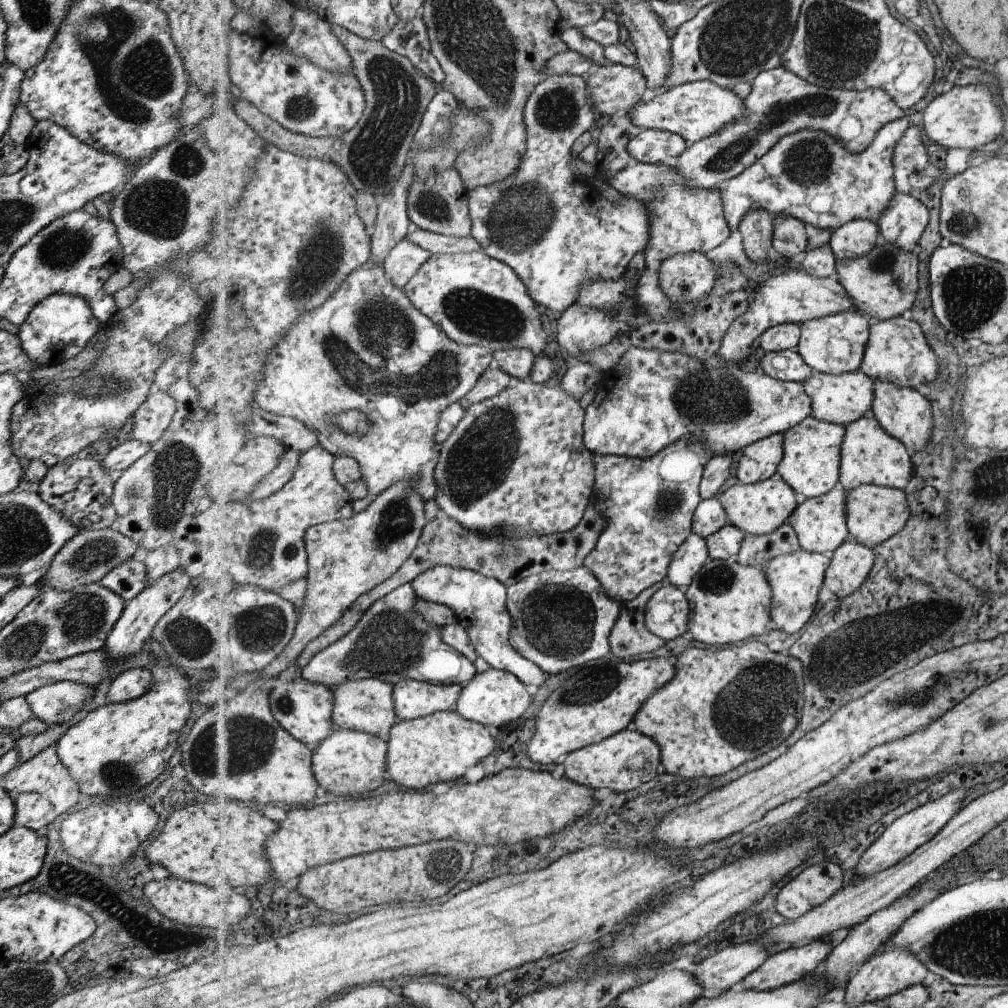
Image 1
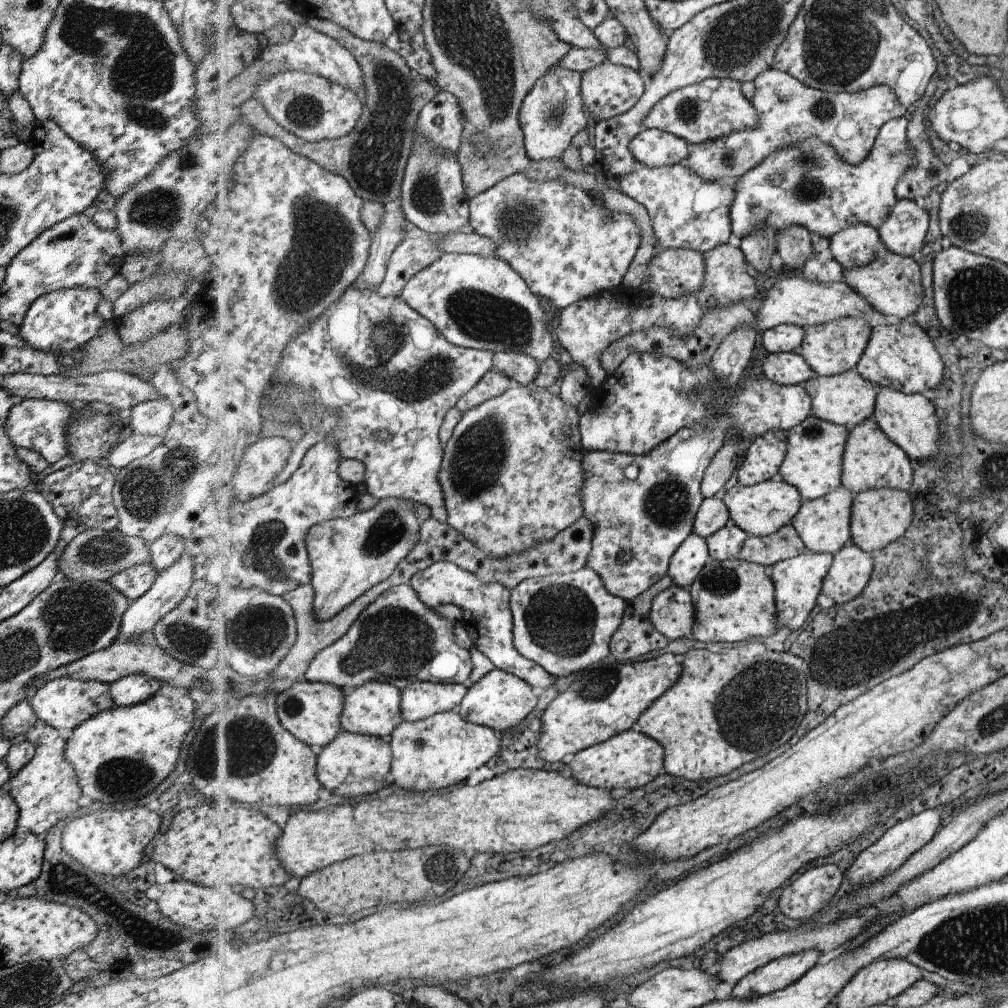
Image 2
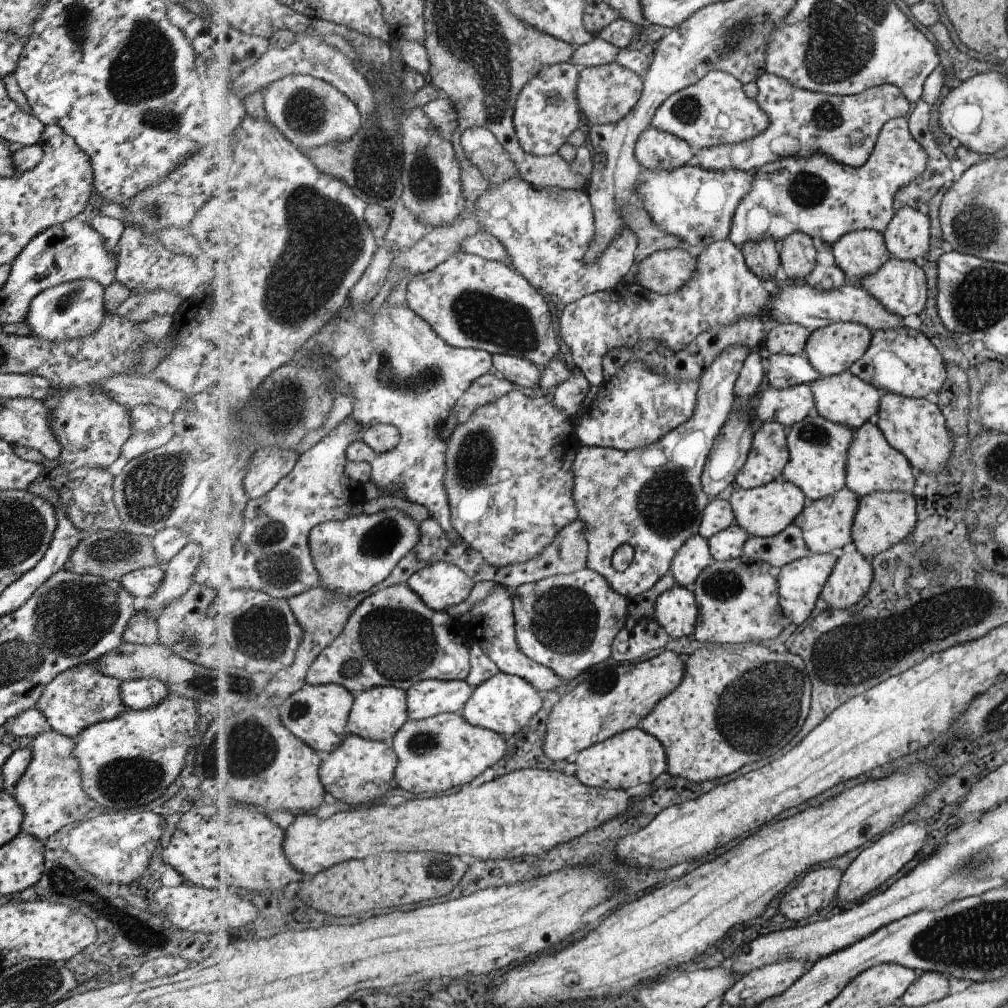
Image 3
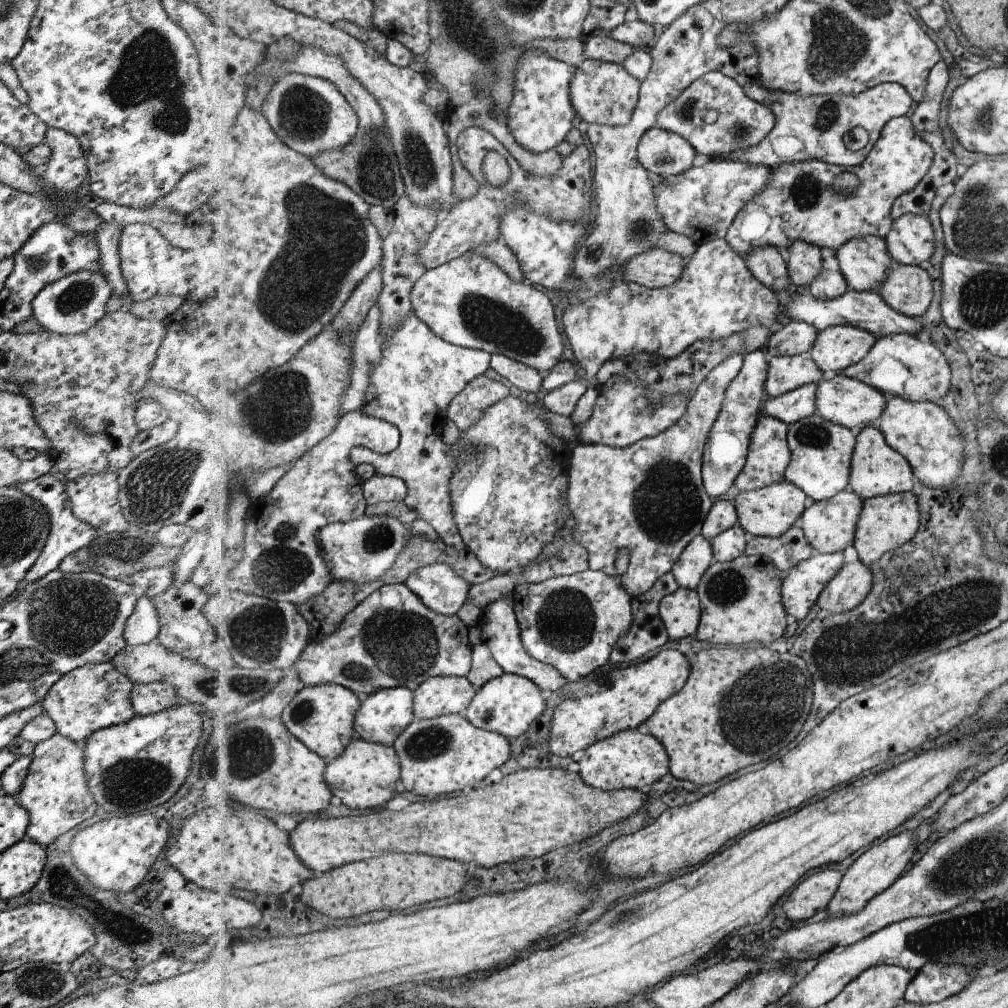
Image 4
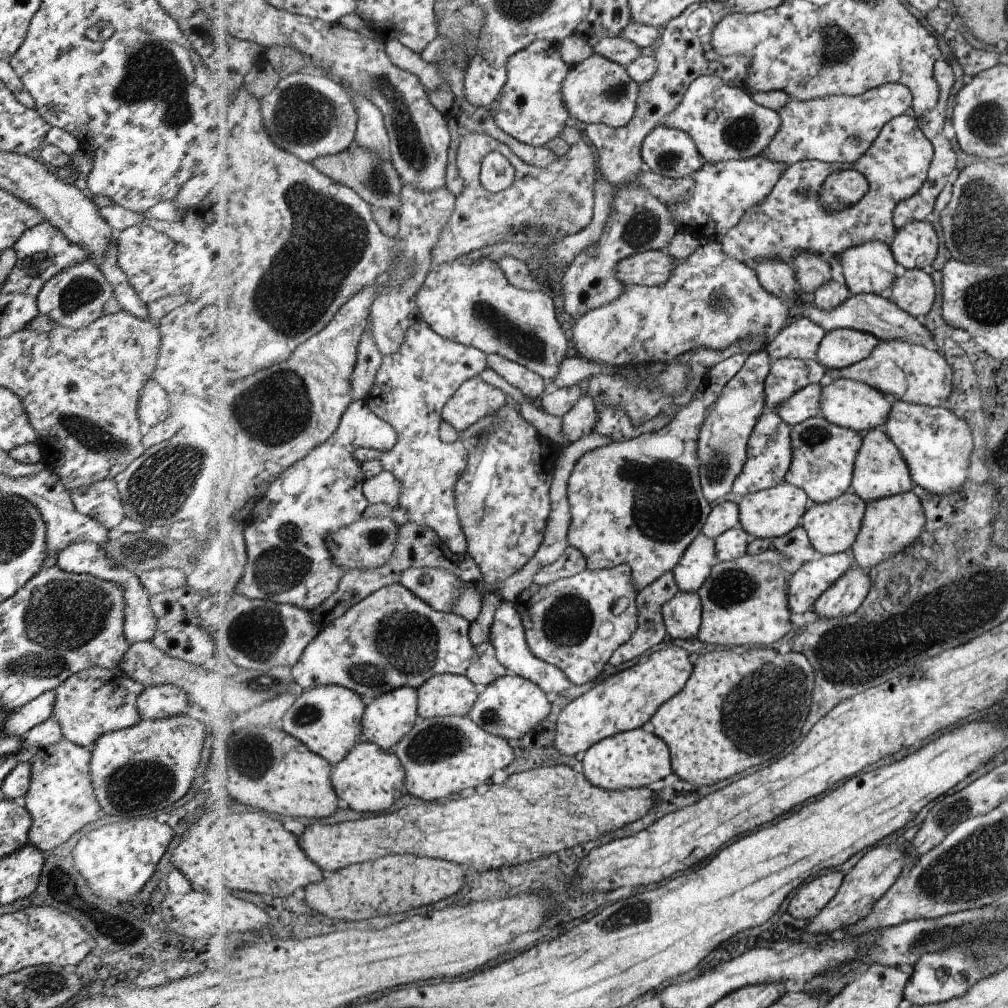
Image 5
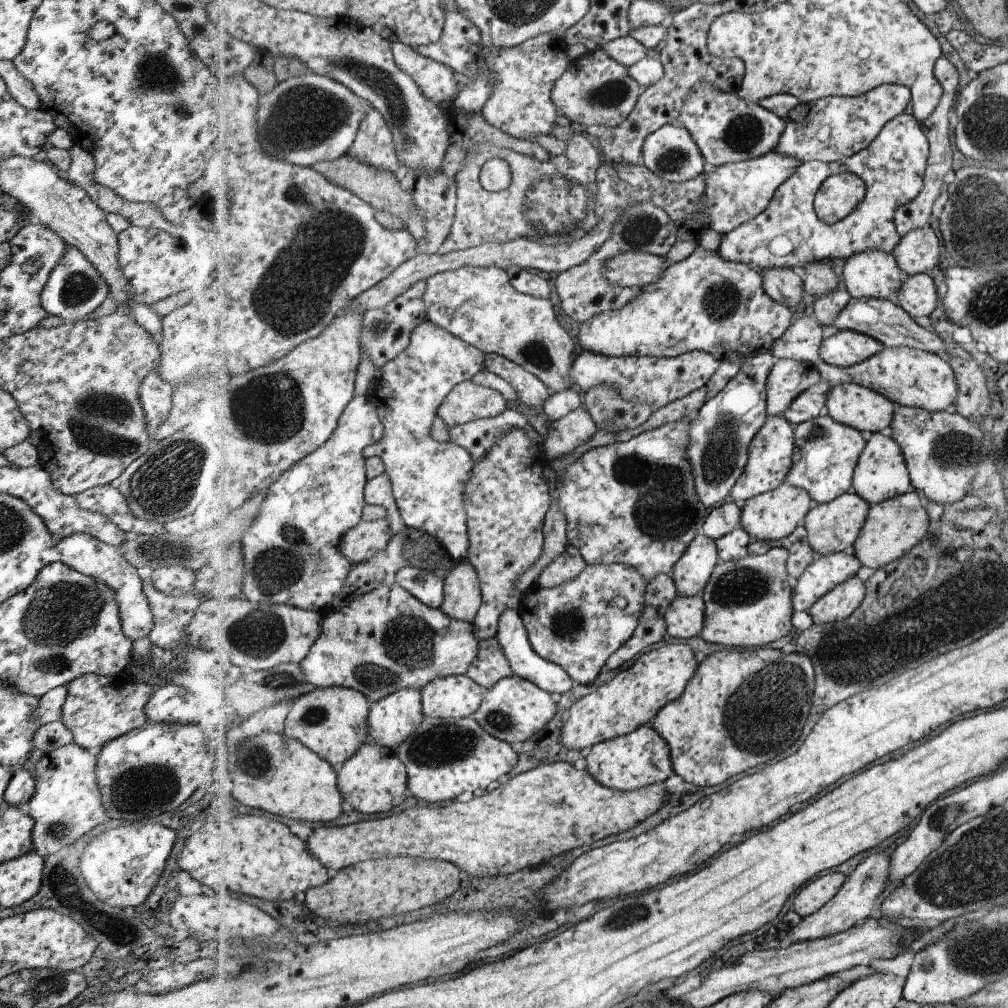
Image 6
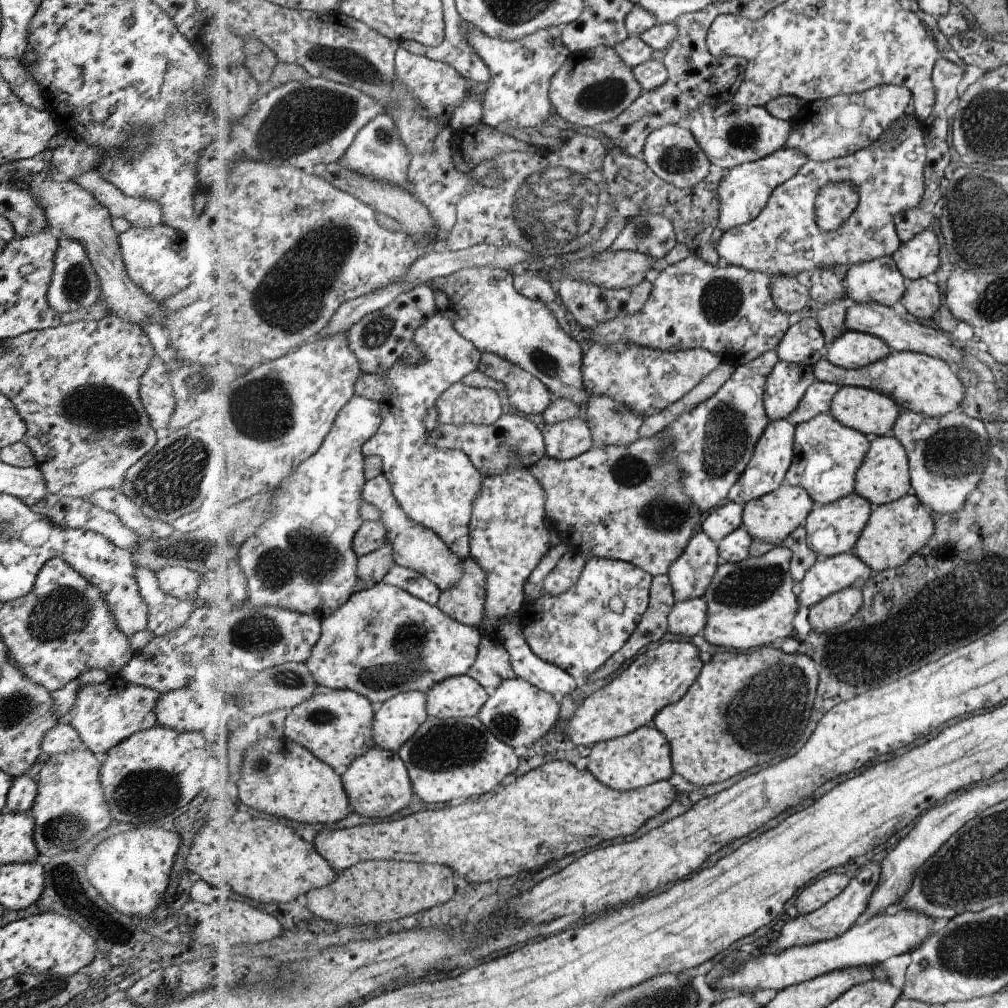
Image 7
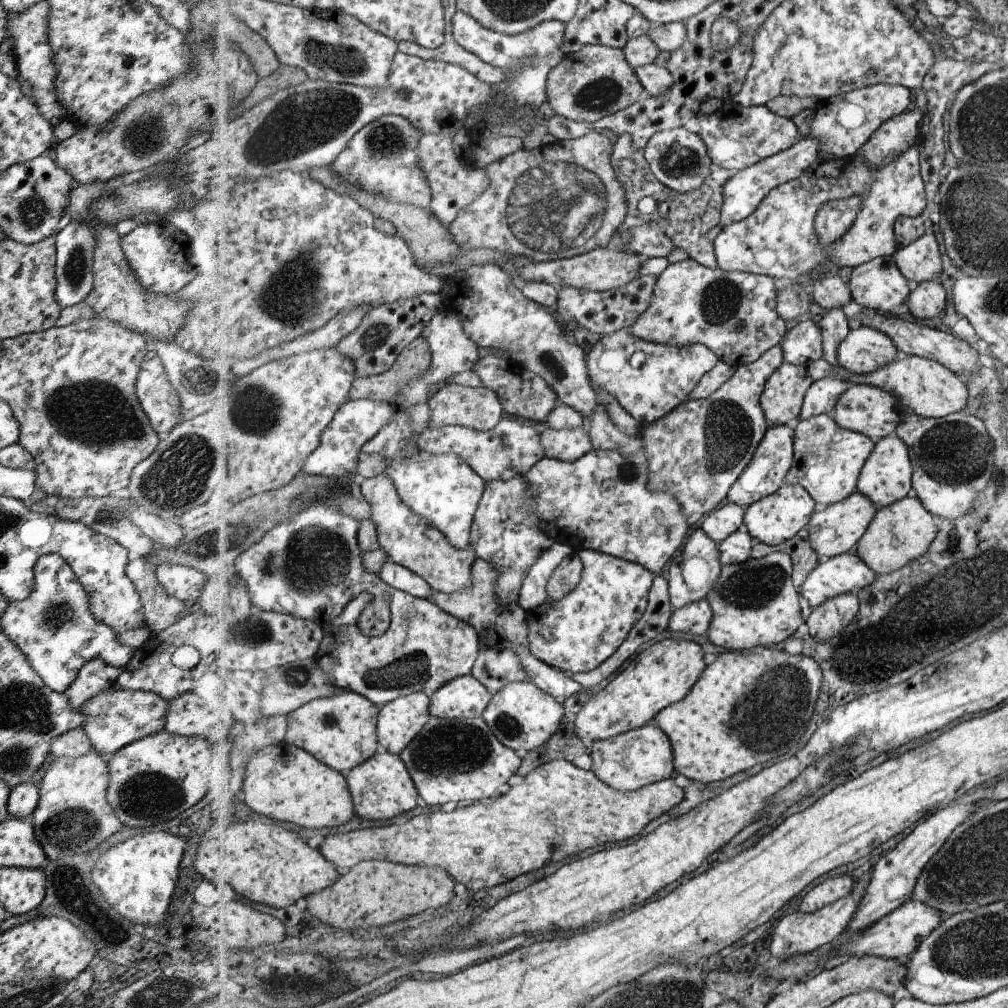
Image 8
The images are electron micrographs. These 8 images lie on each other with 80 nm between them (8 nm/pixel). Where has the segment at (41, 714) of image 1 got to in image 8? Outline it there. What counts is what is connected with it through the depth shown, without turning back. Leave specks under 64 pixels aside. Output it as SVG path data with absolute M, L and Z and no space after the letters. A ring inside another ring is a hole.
M113 686L86 700L79 708L85 715L81 728L88 736L93 750L101 754L113 754L127 743L138 741L147 735L164 730L168 701L152 692L115 689Z

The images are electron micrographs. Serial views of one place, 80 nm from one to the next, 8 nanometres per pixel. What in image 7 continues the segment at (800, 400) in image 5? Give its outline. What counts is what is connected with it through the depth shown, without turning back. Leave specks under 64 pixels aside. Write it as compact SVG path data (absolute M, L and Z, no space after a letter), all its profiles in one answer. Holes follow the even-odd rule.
M817 380L817 382L808 388L801 399L799 408L788 418L794 425L804 423L820 414L829 413L832 407L833 399L841 386L835 383L828 383Z

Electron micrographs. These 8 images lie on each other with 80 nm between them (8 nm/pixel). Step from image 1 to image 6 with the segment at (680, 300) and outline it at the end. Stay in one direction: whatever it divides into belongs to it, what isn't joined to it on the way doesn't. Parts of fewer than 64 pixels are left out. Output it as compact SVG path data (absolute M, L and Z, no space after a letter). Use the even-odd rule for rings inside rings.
M629 251L614 256L606 262L604 277L611 284L620 287L644 288L651 283L657 282L663 271L667 258L641 251Z

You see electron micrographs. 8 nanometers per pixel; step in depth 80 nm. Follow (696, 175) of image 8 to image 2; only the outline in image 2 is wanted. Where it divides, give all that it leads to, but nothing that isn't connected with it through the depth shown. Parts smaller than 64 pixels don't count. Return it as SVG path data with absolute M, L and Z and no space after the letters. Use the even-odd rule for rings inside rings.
M647 128L631 144L636 159L647 167L681 163L690 155L691 147L684 138L676 134Z

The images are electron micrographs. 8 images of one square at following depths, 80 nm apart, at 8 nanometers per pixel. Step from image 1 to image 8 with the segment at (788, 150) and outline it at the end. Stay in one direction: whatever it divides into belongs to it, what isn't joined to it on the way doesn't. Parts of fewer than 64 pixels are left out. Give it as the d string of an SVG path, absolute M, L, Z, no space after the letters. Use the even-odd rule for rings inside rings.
M915 147L899 155L884 167L873 169L861 156L848 159L837 158L832 161L817 160L803 174L774 188L763 200L761 206L747 219L733 223L717 235L714 247L719 268L724 271L741 271L756 275L769 275L773 278L789 278L800 282L809 272L823 266L827 261L833 261L839 267L858 267L863 263L894 255L898 251L895 236L895 223L902 216L918 217L928 207L928 192L922 177L920 149ZM861 195L864 198L864 207L856 222L840 241L833 247L824 247L816 233L816 216L823 203L837 199Z

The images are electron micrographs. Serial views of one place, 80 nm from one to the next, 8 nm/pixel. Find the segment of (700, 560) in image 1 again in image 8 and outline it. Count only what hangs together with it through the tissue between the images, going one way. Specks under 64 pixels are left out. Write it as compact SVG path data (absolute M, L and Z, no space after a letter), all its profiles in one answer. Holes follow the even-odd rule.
M699 527L689 534L681 551L671 559L666 575L669 581L673 612L688 604L707 599L709 593L716 587L723 568L720 561L720 545L716 540L713 540L702 527Z

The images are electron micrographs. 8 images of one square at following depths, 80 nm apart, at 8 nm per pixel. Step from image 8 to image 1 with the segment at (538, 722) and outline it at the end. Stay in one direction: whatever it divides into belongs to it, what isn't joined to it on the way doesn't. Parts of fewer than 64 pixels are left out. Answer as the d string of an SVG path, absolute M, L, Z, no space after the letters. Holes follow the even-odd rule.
M489 669L476 674L457 701L455 710L470 721L477 721L499 729L519 720L534 701L534 689L519 680L515 674L503 669Z

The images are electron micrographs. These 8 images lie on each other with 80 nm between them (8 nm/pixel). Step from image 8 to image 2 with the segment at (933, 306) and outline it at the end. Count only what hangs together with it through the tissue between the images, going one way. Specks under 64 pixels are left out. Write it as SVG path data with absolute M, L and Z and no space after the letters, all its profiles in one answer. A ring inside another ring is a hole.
M887 247L881 248L878 259L874 260L870 265L854 268L851 271L845 269L845 282L849 283L854 289L857 289L868 301L884 315L892 320L903 320L911 314L915 314L922 301L924 300L924 284L921 266L916 258L904 257L890 251Z

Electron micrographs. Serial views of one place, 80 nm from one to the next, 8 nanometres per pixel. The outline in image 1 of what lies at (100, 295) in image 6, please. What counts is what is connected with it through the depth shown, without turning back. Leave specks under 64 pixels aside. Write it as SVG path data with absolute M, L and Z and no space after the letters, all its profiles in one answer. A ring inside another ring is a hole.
M53 293L30 308L24 321L18 326L16 335L19 337L23 352L39 368L73 358L99 328L100 324L92 315L86 298Z

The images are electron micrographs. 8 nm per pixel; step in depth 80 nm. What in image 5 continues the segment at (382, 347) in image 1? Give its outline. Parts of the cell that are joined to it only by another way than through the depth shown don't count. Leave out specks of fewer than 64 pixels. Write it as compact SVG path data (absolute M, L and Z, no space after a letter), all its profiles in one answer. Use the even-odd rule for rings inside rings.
M419 319L407 330L401 350L395 356L384 358L384 364L376 377L376 385L367 397L368 405L373 412L389 422L396 430L397 443L387 451L366 446L355 453L361 464L371 460L381 460L384 471L391 472L400 481L402 492L399 506L403 512L407 512L404 521L433 528L438 538L458 556L468 553L468 538L465 536L464 526L461 524L460 513L457 509L456 485L468 468L471 451L459 439L450 443L443 442L439 438L439 424L441 420L444 420L442 414L445 404L453 399L465 382L479 377L479 374L488 366L487 352L474 346L465 346L453 340L447 340L444 336L437 334L429 324Z

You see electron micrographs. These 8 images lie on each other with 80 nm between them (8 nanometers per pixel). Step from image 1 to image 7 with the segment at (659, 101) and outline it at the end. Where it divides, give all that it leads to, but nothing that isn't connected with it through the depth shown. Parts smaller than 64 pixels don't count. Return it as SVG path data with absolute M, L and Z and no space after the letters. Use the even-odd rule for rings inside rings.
M732 97L717 102L718 106L712 102L703 103L687 118L691 132L713 164L728 170L761 160L786 147L794 123L773 116L766 106L743 106L734 102Z

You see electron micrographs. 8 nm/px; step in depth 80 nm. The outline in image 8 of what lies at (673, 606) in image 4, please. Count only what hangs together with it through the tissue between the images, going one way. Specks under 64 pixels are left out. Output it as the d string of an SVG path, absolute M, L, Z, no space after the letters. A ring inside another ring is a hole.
M708 599L694 602L672 613L670 629L693 636L707 635L712 627L714 610Z

